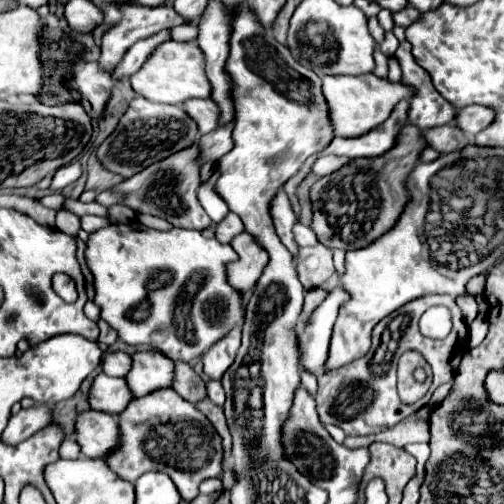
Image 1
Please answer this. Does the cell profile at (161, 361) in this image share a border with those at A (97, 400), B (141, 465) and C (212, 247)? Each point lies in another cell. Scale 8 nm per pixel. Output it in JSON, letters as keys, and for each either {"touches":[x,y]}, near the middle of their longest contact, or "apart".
{"A":{"touches":[129,387]},"B":{"touches":[153,391]},"C":{"touches":[160,351]}}

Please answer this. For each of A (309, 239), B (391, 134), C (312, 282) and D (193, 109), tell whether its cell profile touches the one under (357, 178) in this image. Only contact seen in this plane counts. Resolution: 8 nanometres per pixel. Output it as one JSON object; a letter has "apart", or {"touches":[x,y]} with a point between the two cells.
{"A":{"touches":[315,234]},"B":{"touches":[387,151]},"C":{"touches":[325,246]},"D":"apart"}

